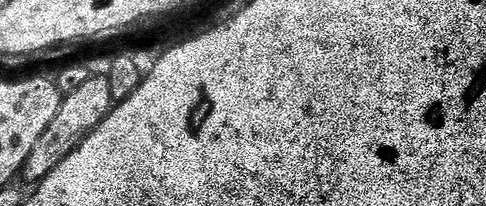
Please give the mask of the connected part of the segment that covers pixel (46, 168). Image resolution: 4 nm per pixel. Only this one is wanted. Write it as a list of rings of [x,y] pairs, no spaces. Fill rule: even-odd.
[[[98,74],[91,75],[87,82],[78,87],[77,90],[70,91],[60,102],[58,113],[50,126],[42,130],[42,138],[38,138],[38,143],[34,145],[34,150],[30,150],[30,158],[26,158],[22,169],[22,176],[29,180],[32,186],[45,180],[70,153],[80,144],[87,136],[99,126],[101,121],[110,113],[113,102],[109,96],[109,82],[107,77]]]

